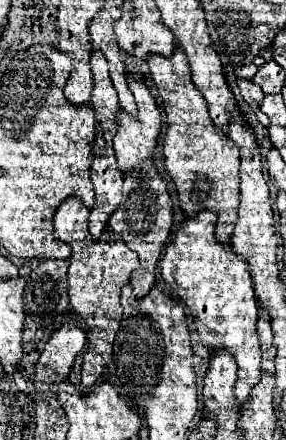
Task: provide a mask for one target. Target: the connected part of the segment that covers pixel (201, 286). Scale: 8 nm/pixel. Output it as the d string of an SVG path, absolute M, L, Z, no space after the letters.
M202 210L196 218L186 220L178 230L172 244L162 258L162 278L172 288L196 320L196 332L202 344L216 352L228 350L238 364L238 380L234 384L234 396L240 410L248 400L250 390L260 380L260 338L256 334L258 304L252 290L252 280L246 262L230 250L228 244L220 244L214 238L216 212Z

